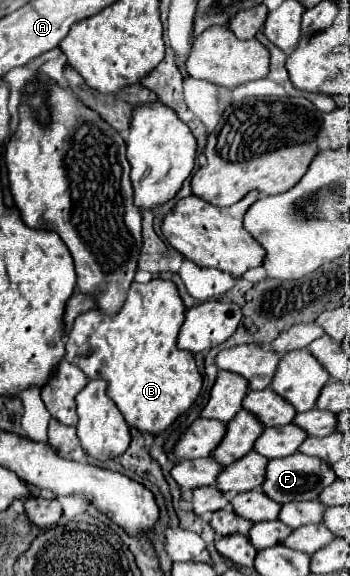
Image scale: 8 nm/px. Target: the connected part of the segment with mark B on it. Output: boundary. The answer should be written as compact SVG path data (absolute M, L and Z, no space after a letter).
M133 282L127 302L117 316L109 318L99 310L89 310L75 320L67 334L65 358L77 364L89 378L101 376L109 382L109 396L131 428L157 436L191 408L203 386L193 354L181 352L175 346L183 316L185 306L173 282Z

